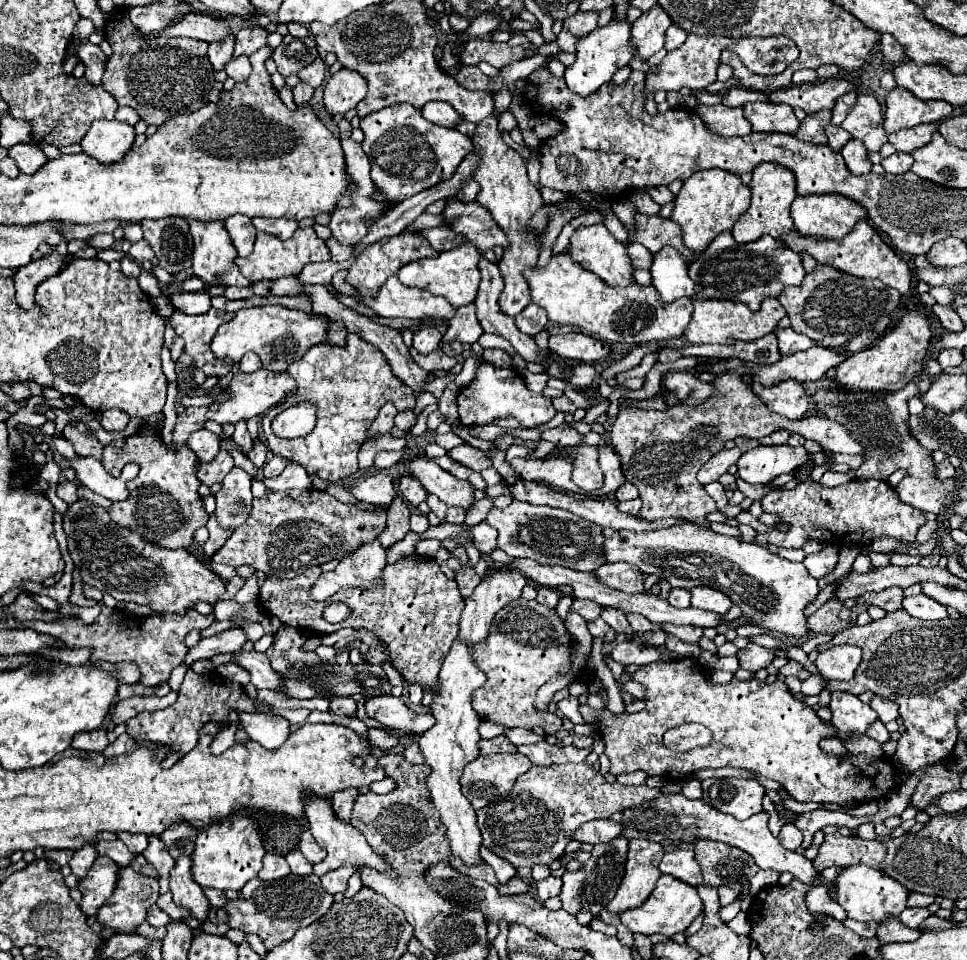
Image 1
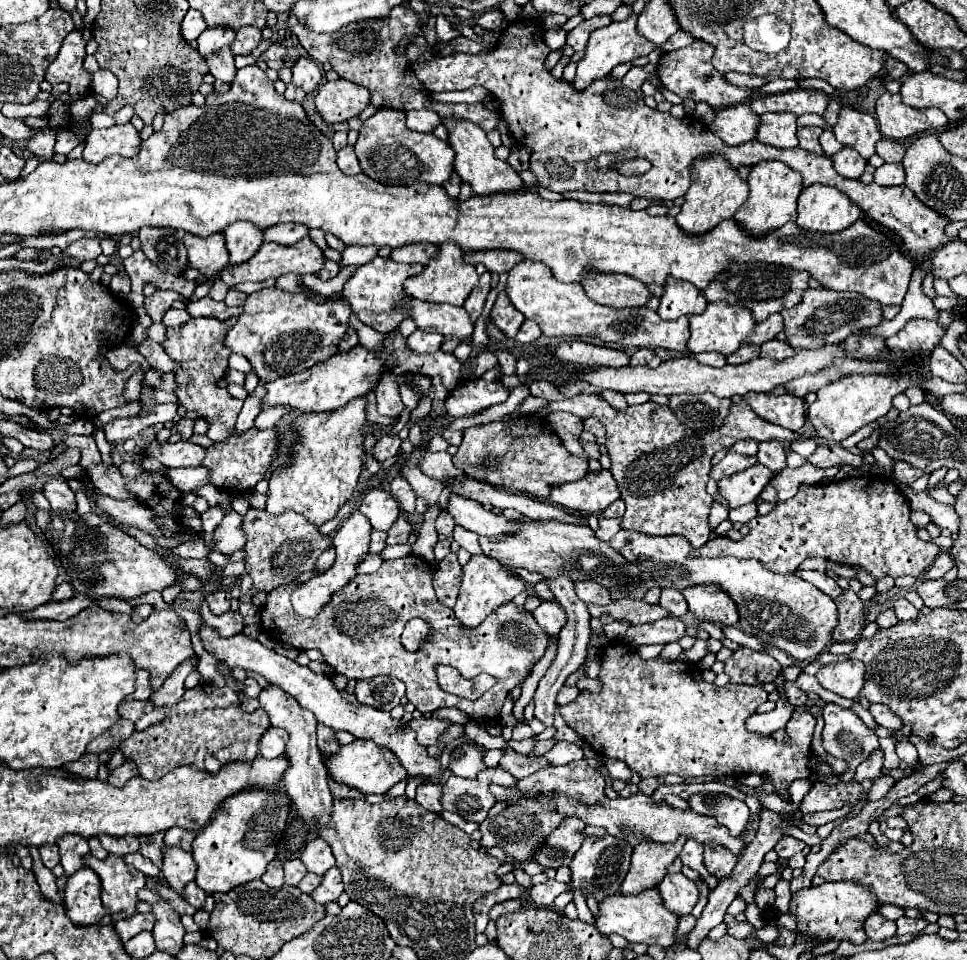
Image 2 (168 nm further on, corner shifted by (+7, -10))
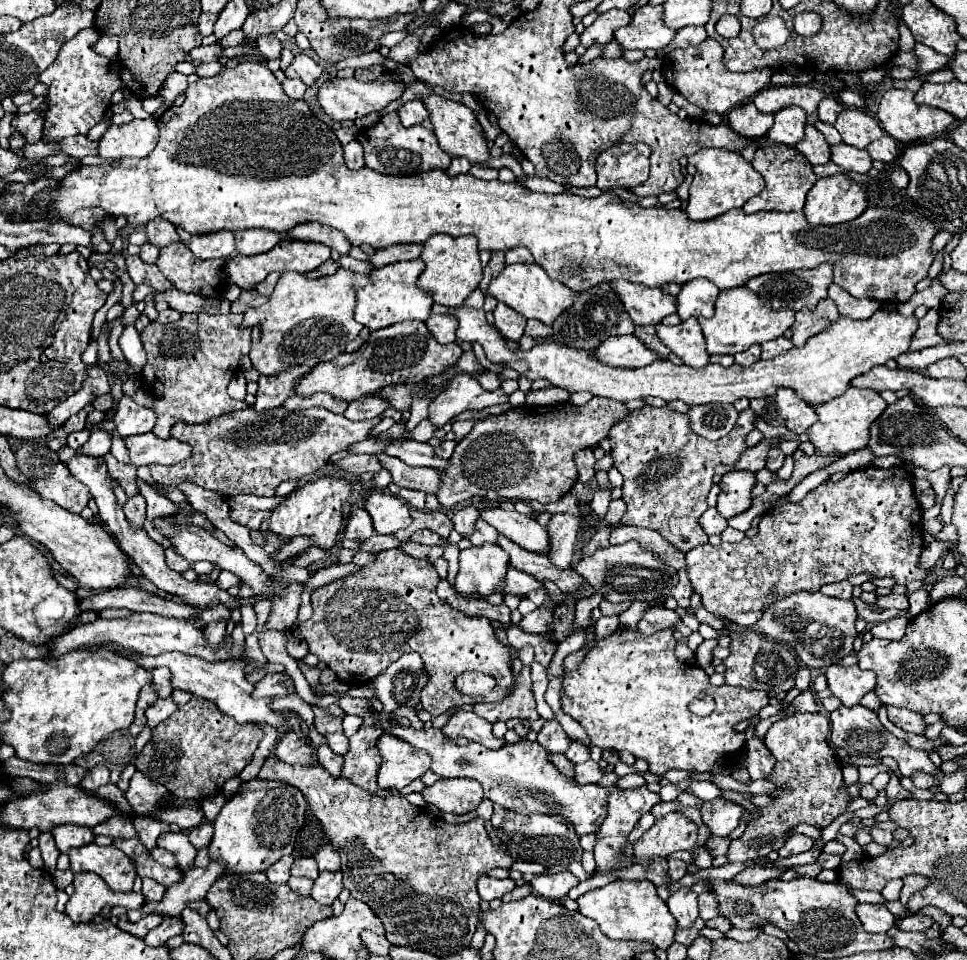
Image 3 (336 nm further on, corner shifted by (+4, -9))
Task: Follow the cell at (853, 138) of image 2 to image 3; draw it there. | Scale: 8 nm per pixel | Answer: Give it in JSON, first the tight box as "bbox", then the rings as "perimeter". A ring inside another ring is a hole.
{"bbox":[834,108,884,148],"perimeter":[[[844,108],[838,114],[834,128],[840,132],[844,144],[856,148],[866,148],[870,142],[878,140],[884,134],[878,120],[856,108]]]}

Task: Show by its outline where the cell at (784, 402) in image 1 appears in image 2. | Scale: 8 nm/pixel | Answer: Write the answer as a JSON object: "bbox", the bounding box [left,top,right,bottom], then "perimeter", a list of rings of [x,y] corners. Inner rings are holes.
{"bbox":[745,393,805,431],"perimeter":[[[749,393],[745,401],[751,409],[765,421],[781,425],[789,431],[799,431],[805,423],[805,405],[803,399],[791,393],[769,395],[769,393]]]}

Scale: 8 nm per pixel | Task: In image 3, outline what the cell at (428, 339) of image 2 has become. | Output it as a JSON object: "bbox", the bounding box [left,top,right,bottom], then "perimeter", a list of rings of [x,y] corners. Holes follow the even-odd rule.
{"bbox":[426,314,458,344],"perimeter":[[[432,314],[426,320],[426,326],[438,344],[450,344],[456,340],[454,332],[456,332],[458,322],[454,322],[454,318],[448,314]]]}

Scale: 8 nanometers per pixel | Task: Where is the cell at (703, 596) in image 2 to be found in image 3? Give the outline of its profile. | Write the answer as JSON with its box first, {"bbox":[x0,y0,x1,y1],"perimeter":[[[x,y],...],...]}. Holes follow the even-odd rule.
{"bbox":[686,466,928,626],"perimeter":[[[866,466],[846,474],[838,482],[822,482],[800,502],[772,508],[762,516],[760,530],[754,538],[744,538],[736,544],[722,542],[720,546],[696,546],[686,552],[686,572],[694,592],[702,596],[702,606],[708,612],[740,626],[754,626],[762,616],[762,608],[770,602],[772,590],[776,590],[778,596],[798,590],[820,590],[820,586],[846,580],[852,574],[870,574],[876,578],[890,576],[896,584],[904,586],[912,580],[924,580],[928,572],[920,566],[924,548],[922,532],[920,504],[912,490],[912,474],[904,466],[886,470]]]}

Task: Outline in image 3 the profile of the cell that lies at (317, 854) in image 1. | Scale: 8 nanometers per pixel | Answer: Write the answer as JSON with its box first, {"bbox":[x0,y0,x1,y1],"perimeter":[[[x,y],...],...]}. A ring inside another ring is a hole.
{"bbox":[314,844,340,872],"perimeter":[[[324,844],[320,846],[320,850],[314,854],[314,860],[318,862],[318,870],[330,870],[336,872],[340,868],[340,858],[338,852],[332,848],[332,844]]]}

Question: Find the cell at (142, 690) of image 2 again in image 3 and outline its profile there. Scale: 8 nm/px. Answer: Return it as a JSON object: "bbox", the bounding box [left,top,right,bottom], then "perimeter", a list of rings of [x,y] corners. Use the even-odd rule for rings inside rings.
{"bbox":[152,668,172,698],"perimeter":[[[154,668],[152,670],[152,684],[156,688],[156,694],[160,698],[166,698],[172,694],[172,686],[170,686],[170,670],[166,668]]]}

